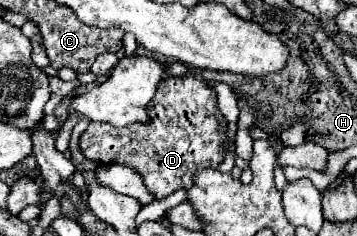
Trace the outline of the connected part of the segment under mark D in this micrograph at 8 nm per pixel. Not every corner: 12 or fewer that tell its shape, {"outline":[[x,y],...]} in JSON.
{"outline":[[170,76],[148,122],[90,122],[86,158],[132,166],[156,198],[226,154],[216,92]]}

